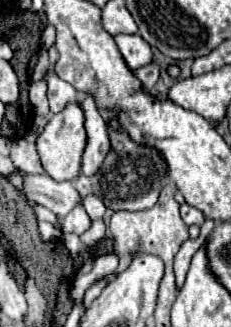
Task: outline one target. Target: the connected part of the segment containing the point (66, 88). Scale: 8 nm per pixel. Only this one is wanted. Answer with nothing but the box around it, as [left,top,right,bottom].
[45,69,77,113]

